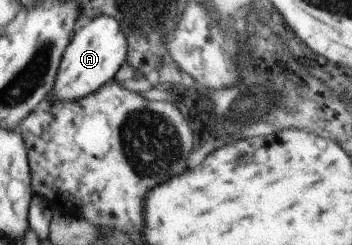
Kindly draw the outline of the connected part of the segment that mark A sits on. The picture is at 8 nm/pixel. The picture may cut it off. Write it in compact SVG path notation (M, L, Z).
M98 16L73 33L64 51L49 97L63 103L79 101L95 93L101 86L110 83L116 76L116 72L126 62L127 40L118 22L108 16Z

